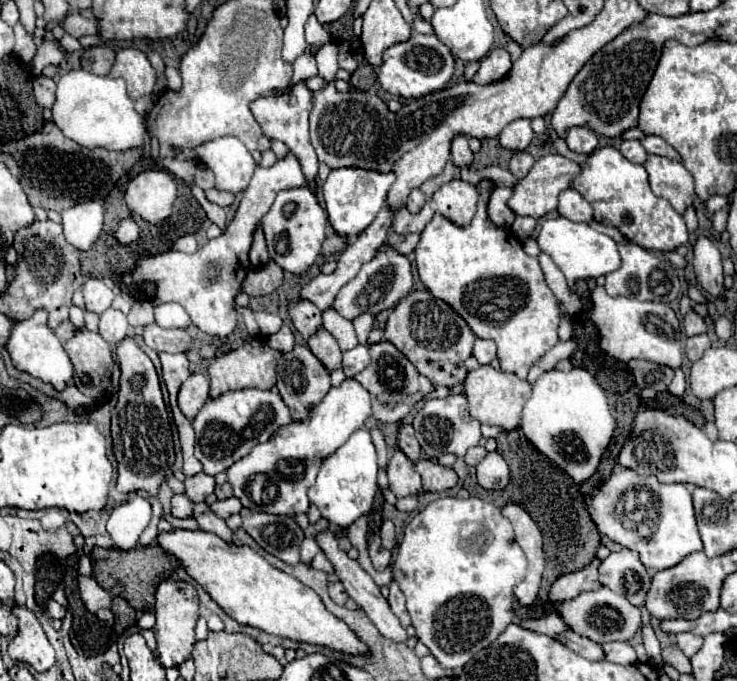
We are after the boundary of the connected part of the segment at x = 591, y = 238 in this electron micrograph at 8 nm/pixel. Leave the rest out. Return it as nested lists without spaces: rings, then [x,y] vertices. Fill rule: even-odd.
[[[562,216],[542,222],[540,234],[538,234],[538,246],[554,260],[554,264],[564,272],[568,282],[574,282],[580,278],[584,280],[584,278],[606,276],[608,272],[614,272],[620,266],[618,246],[610,236],[590,228],[590,224],[586,222],[572,222]]]

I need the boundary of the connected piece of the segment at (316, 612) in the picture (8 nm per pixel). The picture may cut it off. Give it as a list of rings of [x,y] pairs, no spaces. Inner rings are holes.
[[[184,528],[160,532],[156,536],[156,542],[162,550],[176,556],[184,570],[210,594],[210,598],[240,624],[248,624],[268,634],[290,638],[296,642],[328,646],[344,654],[366,652],[366,644],[360,642],[342,620],[338,620],[324,608],[322,600],[312,588],[268,564],[250,546],[240,542],[226,544],[226,540],[214,536],[212,532]]]

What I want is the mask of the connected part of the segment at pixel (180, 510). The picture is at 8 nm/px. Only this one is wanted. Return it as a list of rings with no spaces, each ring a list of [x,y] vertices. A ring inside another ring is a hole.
[[[174,496],[174,500],[176,500],[176,498],[180,498],[180,500],[178,500],[178,504],[174,502],[172,514],[178,516],[178,518],[188,518],[188,516],[192,516],[192,502],[190,502],[186,496]]]

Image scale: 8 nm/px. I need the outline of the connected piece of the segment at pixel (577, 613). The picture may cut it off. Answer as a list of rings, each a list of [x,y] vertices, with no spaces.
[[[602,586],[596,592],[582,592],[576,598],[562,602],[558,606],[558,612],[562,620],[570,626],[570,630],[600,644],[606,644],[612,640],[630,640],[640,628],[640,610],[632,606],[626,600],[626,596],[618,596],[606,586]]]

